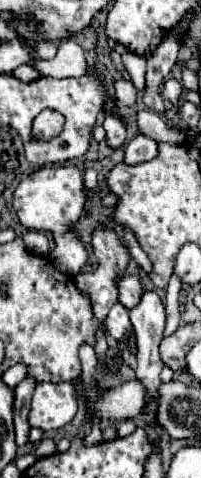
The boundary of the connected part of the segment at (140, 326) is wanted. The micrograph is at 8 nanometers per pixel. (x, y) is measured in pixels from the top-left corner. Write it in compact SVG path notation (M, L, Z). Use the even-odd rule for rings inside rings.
M147 291L147 293L143 293L141 303L129 315L131 315L131 323L133 323L135 333L137 333L137 379L145 383L147 393L149 393L149 409L147 409L147 415L145 415L145 423L155 425L153 411L157 407L157 385L161 381L159 373L163 369L163 361L161 361L161 355L159 355L159 345L161 345L163 329L165 329L165 307L163 307L157 293Z

